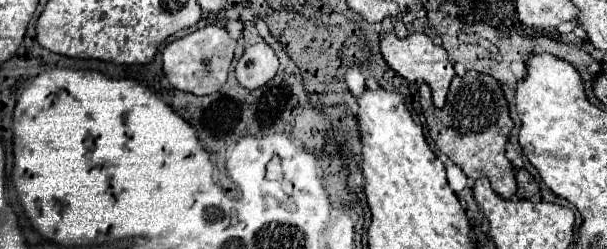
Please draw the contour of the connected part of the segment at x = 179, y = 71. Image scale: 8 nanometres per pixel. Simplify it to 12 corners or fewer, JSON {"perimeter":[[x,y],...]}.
{"perimeter":[[219,23],[163,49],[167,81],[211,95],[227,81],[235,39]]}

